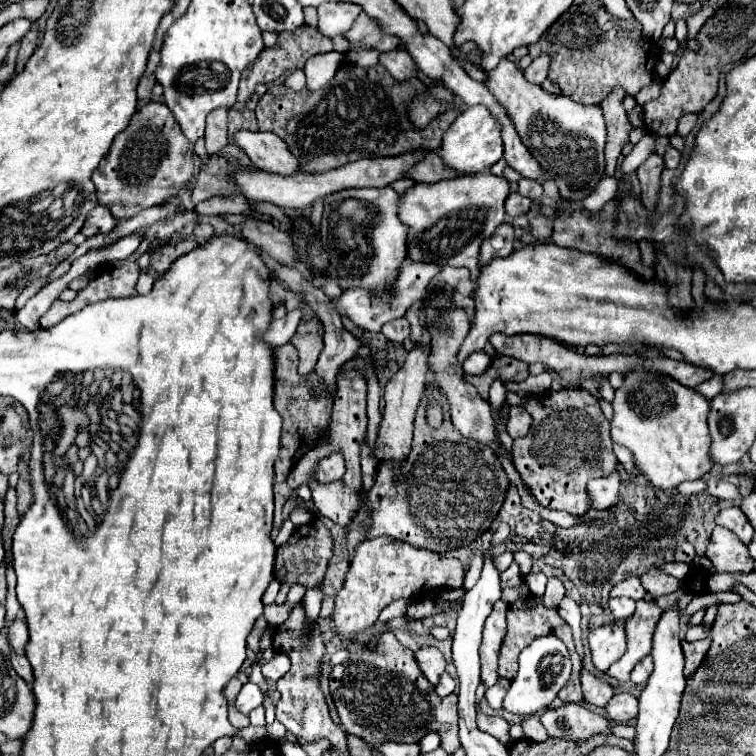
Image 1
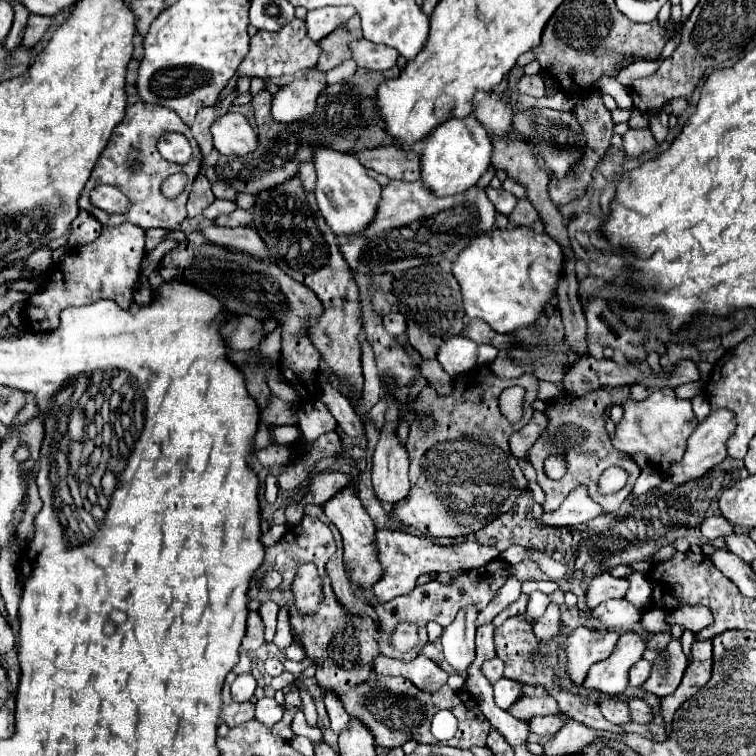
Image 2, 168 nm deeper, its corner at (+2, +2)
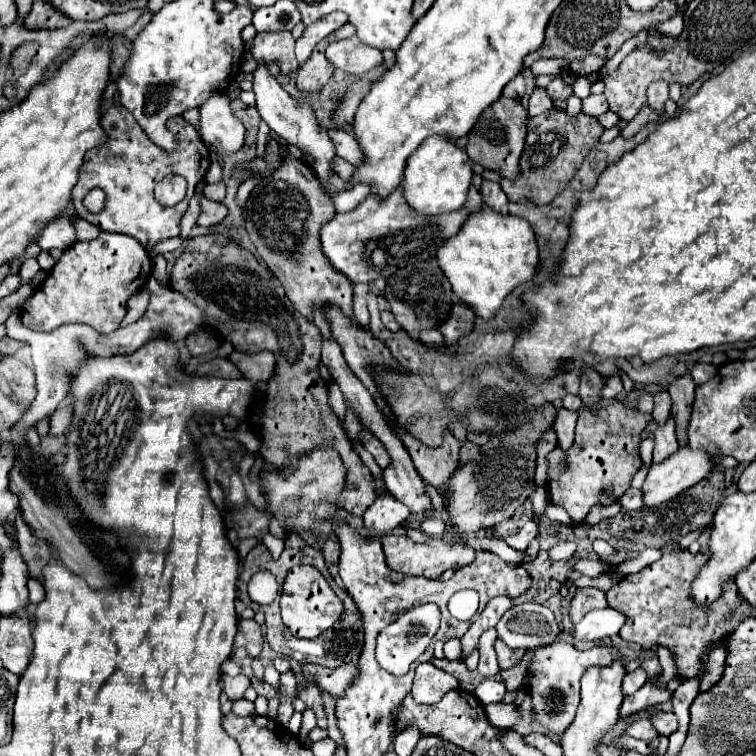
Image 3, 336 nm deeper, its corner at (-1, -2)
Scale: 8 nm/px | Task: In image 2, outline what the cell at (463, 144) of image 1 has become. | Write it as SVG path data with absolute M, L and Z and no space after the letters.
M449 119L425 139L425 147L421 151L421 183L437 197L463 193L489 169L491 151L491 137L477 119Z

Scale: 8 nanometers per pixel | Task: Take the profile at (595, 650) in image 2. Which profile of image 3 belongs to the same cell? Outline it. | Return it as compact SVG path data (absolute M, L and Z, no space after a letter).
M556 641L548 647L536 651L530 661L530 693L534 699L534 711L540 725L548 727L552 733L562 733L576 717L580 703L580 677L590 665L608 665L612 661L612 651L606 645L594 645L590 649L576 649L572 643Z

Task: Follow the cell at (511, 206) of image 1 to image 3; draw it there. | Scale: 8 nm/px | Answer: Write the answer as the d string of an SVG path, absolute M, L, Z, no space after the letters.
M484 181L484 183L482 183L482 187L480 187L480 193L482 193L484 203L486 203L490 209L498 211L498 213L502 211L502 207L504 207L504 205L508 205L508 203L510 203L510 199L508 199L508 195L502 191L500 183Z

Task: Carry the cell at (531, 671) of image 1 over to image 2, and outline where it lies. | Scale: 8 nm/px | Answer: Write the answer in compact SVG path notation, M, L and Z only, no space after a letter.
M503 677L497 683L493 683L493 697L501 709L509 709L509 705L513 705L519 699L519 695L521 695L521 687L517 681Z

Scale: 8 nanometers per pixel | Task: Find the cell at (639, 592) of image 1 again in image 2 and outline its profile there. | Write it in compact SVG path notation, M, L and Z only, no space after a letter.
M603 573L603 575L595 577L593 581L589 581L587 607L595 609L599 603L603 603L607 599L625 597L627 589L629 589L629 583L625 579L617 579L617 577L611 577L611 575Z

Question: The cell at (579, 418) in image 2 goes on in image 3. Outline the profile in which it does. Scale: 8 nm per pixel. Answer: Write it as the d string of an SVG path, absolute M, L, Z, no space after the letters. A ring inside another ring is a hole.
M614 401L608 409L600 409L596 415L588 411L588 417L578 417L574 445L568 451L556 447L546 457L550 503L566 509L576 523L582 523L598 501L602 501L602 505L618 501L626 493L632 477L642 465L638 445L640 433L644 431L648 421L650 415L642 415L634 409L628 409L620 401ZM564 459L570 461L570 471L566 473L560 471L560 463Z

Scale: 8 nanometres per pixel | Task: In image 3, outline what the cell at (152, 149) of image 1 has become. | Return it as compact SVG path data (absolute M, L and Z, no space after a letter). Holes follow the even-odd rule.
M112 105L104 117L102 117L102 127L110 135L108 143L92 149L86 155L86 161L82 165L82 173L78 179L78 185L72 191L72 203L76 207L76 213L80 219L90 221L96 225L100 231L110 231L110 233L124 233L132 235L138 239L146 249L150 249L154 243L166 239L166 237L176 237L180 233L180 219L188 209L188 201L194 195L194 187L198 181L204 179L210 167L210 151L204 145L202 137L198 131L186 123L182 117L172 117L168 121L168 129L174 135L180 135L182 149L178 153L162 153L150 137L144 133L144 129L138 125L134 115L126 107ZM196 155L198 155L198 181L196 181ZM166 175L182 175L188 181L188 195L182 201L182 209L168 209L162 207L154 199L154 185L162 181ZM100 187L106 191L106 207L100 213L90 213L84 205L82 199L88 193L88 189Z

